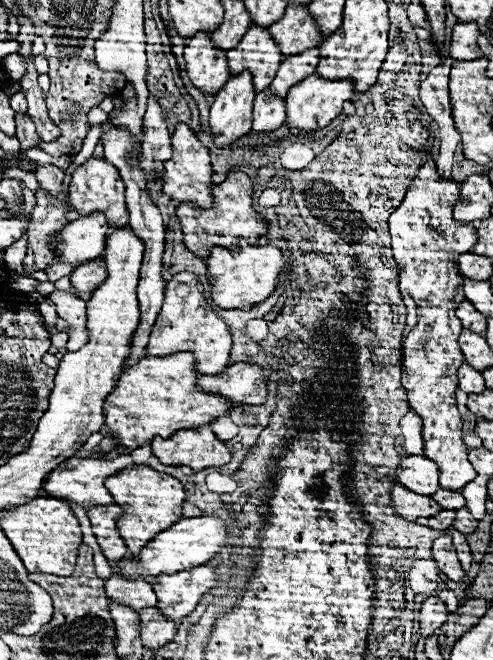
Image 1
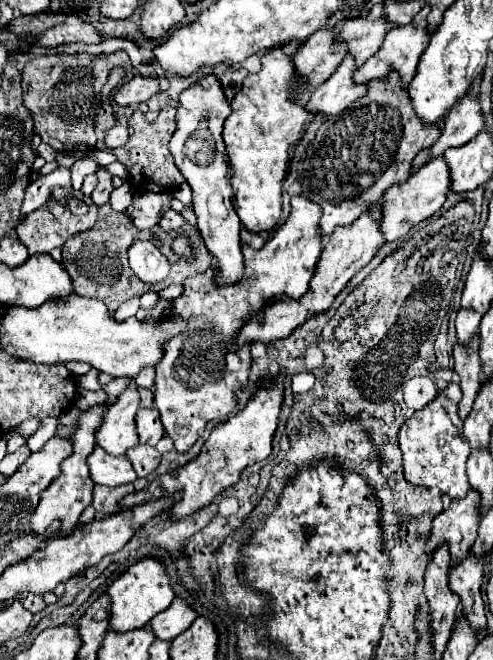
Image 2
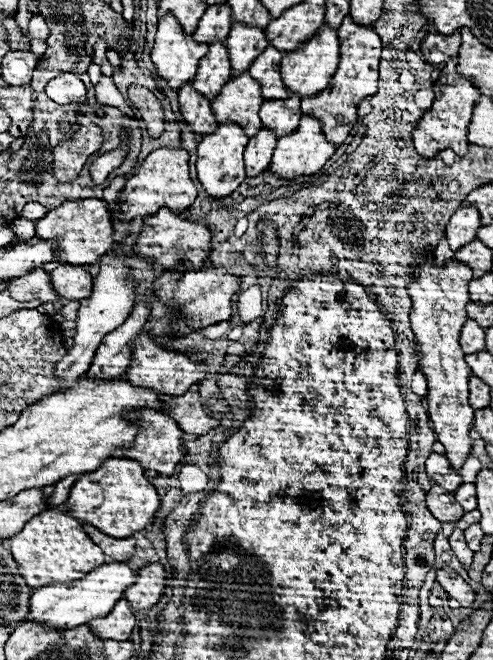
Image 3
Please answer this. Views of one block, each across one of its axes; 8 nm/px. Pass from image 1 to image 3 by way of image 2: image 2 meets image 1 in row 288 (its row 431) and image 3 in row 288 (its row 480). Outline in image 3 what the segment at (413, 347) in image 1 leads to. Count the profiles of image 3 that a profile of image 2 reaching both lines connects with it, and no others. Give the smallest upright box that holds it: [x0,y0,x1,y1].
[408,258,474,470]

